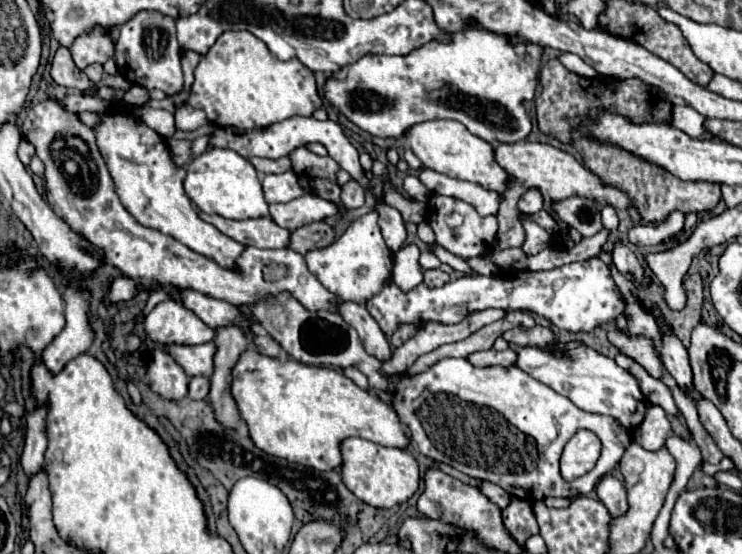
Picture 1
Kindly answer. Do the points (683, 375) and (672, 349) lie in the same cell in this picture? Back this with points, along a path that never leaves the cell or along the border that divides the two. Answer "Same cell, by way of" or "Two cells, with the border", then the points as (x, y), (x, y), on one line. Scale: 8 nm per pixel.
Same cell, by way of (677, 362)

